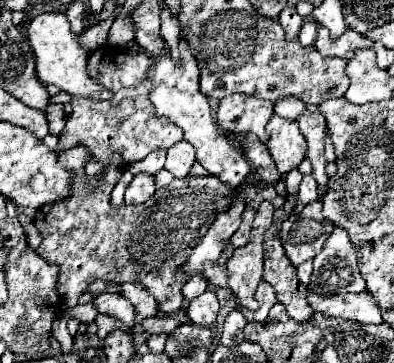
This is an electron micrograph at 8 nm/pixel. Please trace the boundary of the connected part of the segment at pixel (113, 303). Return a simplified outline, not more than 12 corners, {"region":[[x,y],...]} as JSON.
{"region":[[83,292],[79,304],[94,302],[99,313],[119,318],[129,330],[135,310],[121,294]]}

